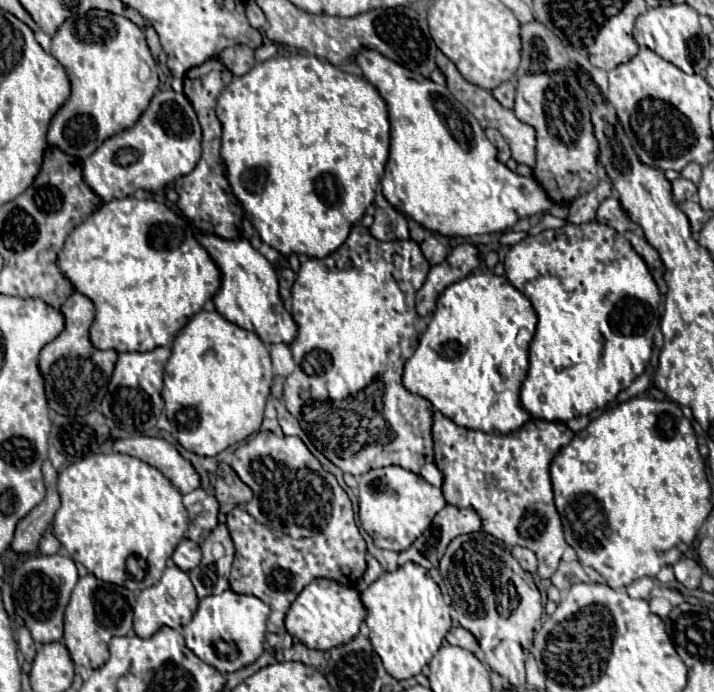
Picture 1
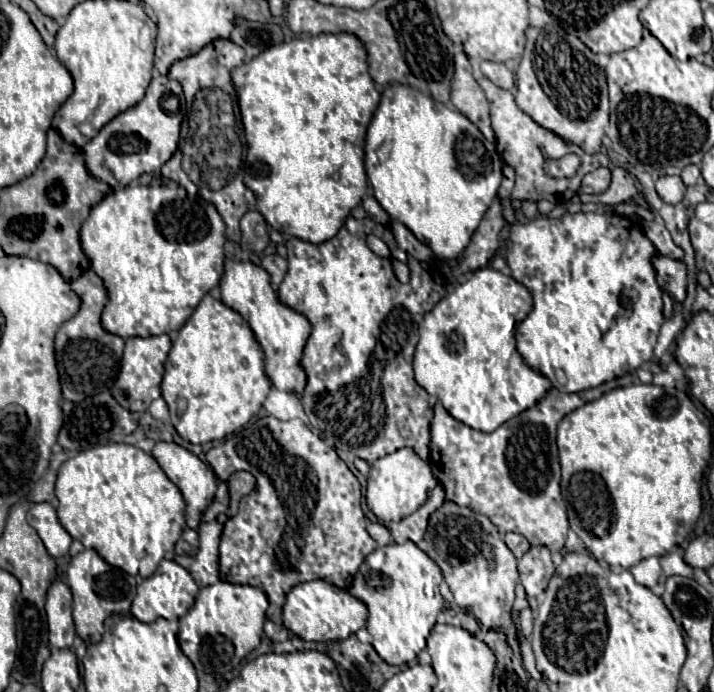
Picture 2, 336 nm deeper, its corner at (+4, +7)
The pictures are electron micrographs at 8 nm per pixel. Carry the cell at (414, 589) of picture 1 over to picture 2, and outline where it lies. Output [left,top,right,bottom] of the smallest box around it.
[349,540,443,666]

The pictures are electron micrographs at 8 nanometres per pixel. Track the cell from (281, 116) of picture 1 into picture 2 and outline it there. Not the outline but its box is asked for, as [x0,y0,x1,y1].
[231,32,381,244]

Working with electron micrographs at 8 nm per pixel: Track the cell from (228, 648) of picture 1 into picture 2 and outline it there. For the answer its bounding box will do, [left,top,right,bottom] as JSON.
[179,582,269,674]

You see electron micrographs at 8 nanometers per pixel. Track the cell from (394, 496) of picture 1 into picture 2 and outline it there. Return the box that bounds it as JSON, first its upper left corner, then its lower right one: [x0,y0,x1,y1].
[365,448,437,524]

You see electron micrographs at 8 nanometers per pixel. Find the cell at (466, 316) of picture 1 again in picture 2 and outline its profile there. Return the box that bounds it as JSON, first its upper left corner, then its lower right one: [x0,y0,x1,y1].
[413,266,551,432]

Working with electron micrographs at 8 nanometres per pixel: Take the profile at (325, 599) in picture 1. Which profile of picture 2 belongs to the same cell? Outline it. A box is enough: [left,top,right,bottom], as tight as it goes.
[283,580,367,642]

